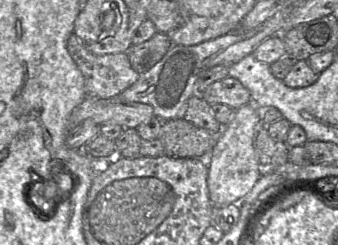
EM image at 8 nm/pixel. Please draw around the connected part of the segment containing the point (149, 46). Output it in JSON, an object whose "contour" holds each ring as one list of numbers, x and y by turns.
{"contour":[[157,32,149,40,131,45,126,52,132,68,142,74,158,63,173,45,172,41,165,33]]}

